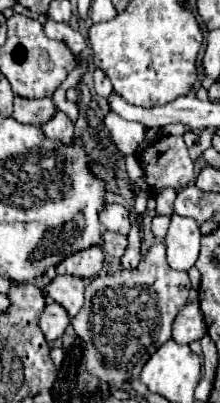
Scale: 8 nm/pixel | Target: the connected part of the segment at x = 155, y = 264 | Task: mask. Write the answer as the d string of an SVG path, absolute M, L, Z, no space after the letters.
M155 244L143 256L137 270L119 270L107 276L93 278L85 288L83 310L75 318L71 318L71 326L87 346L87 370L111 386L121 386L123 382L137 378L147 358L151 358L151 354L171 338L171 324L175 316L185 308L189 290L189 276L179 270L173 270L167 264L163 244Z

